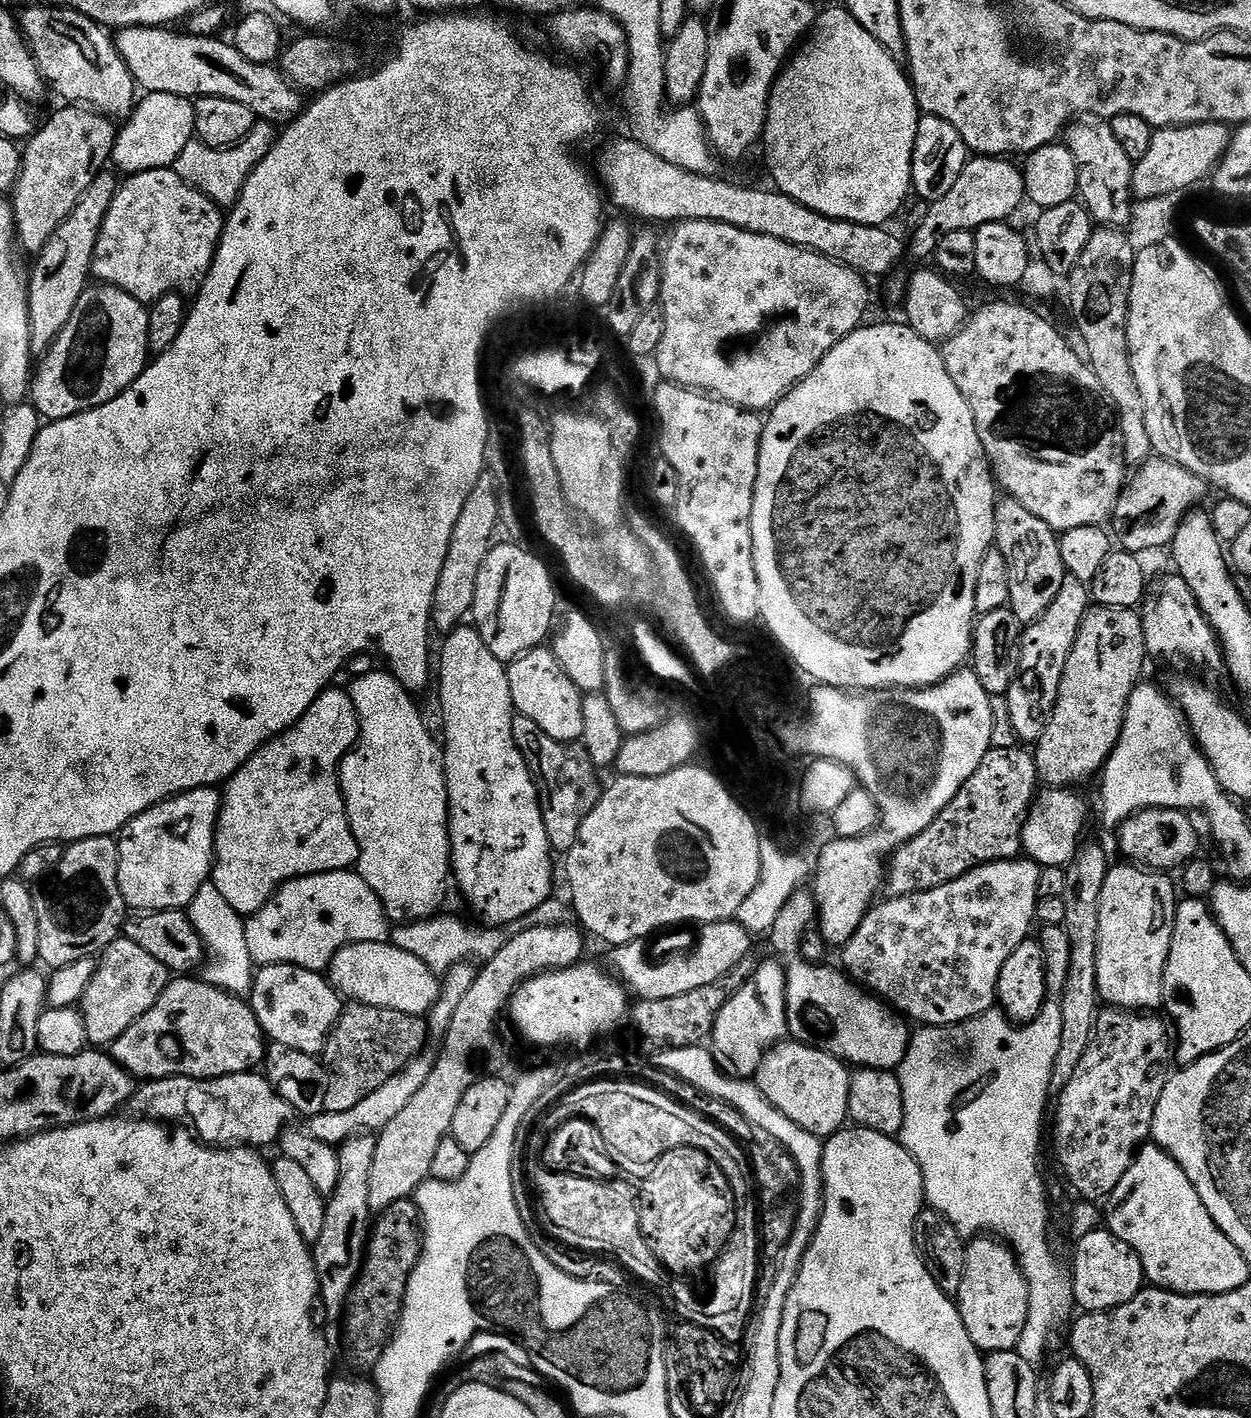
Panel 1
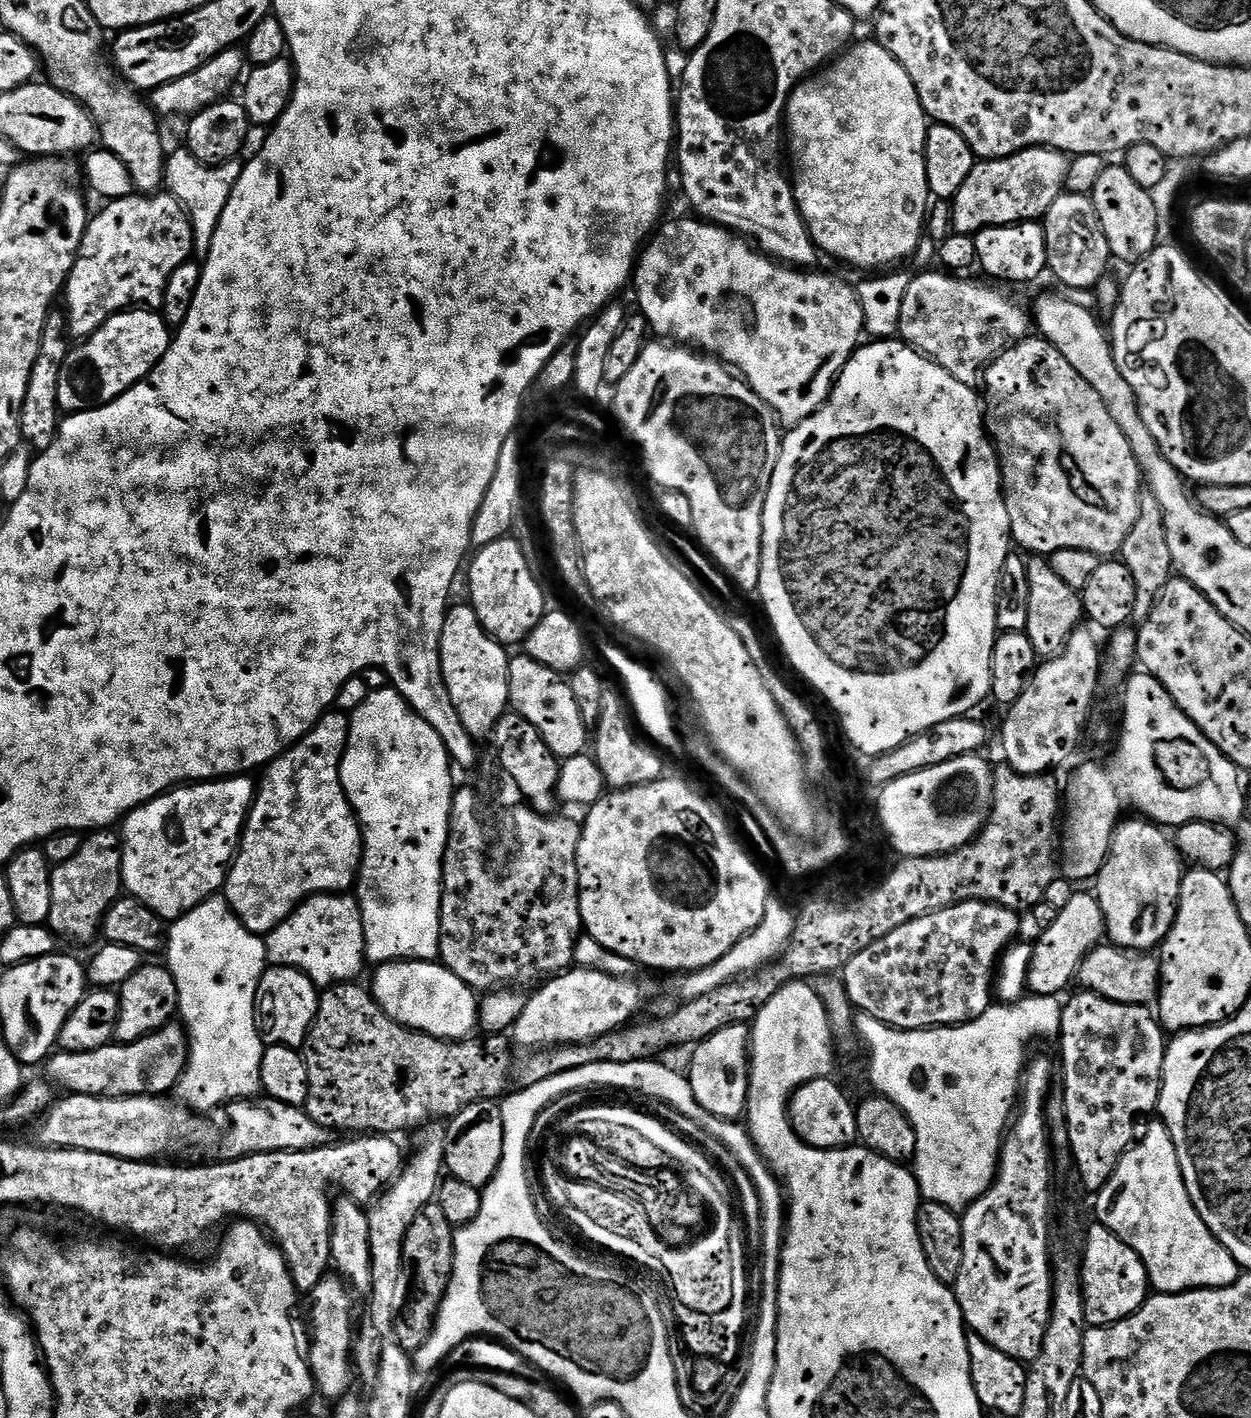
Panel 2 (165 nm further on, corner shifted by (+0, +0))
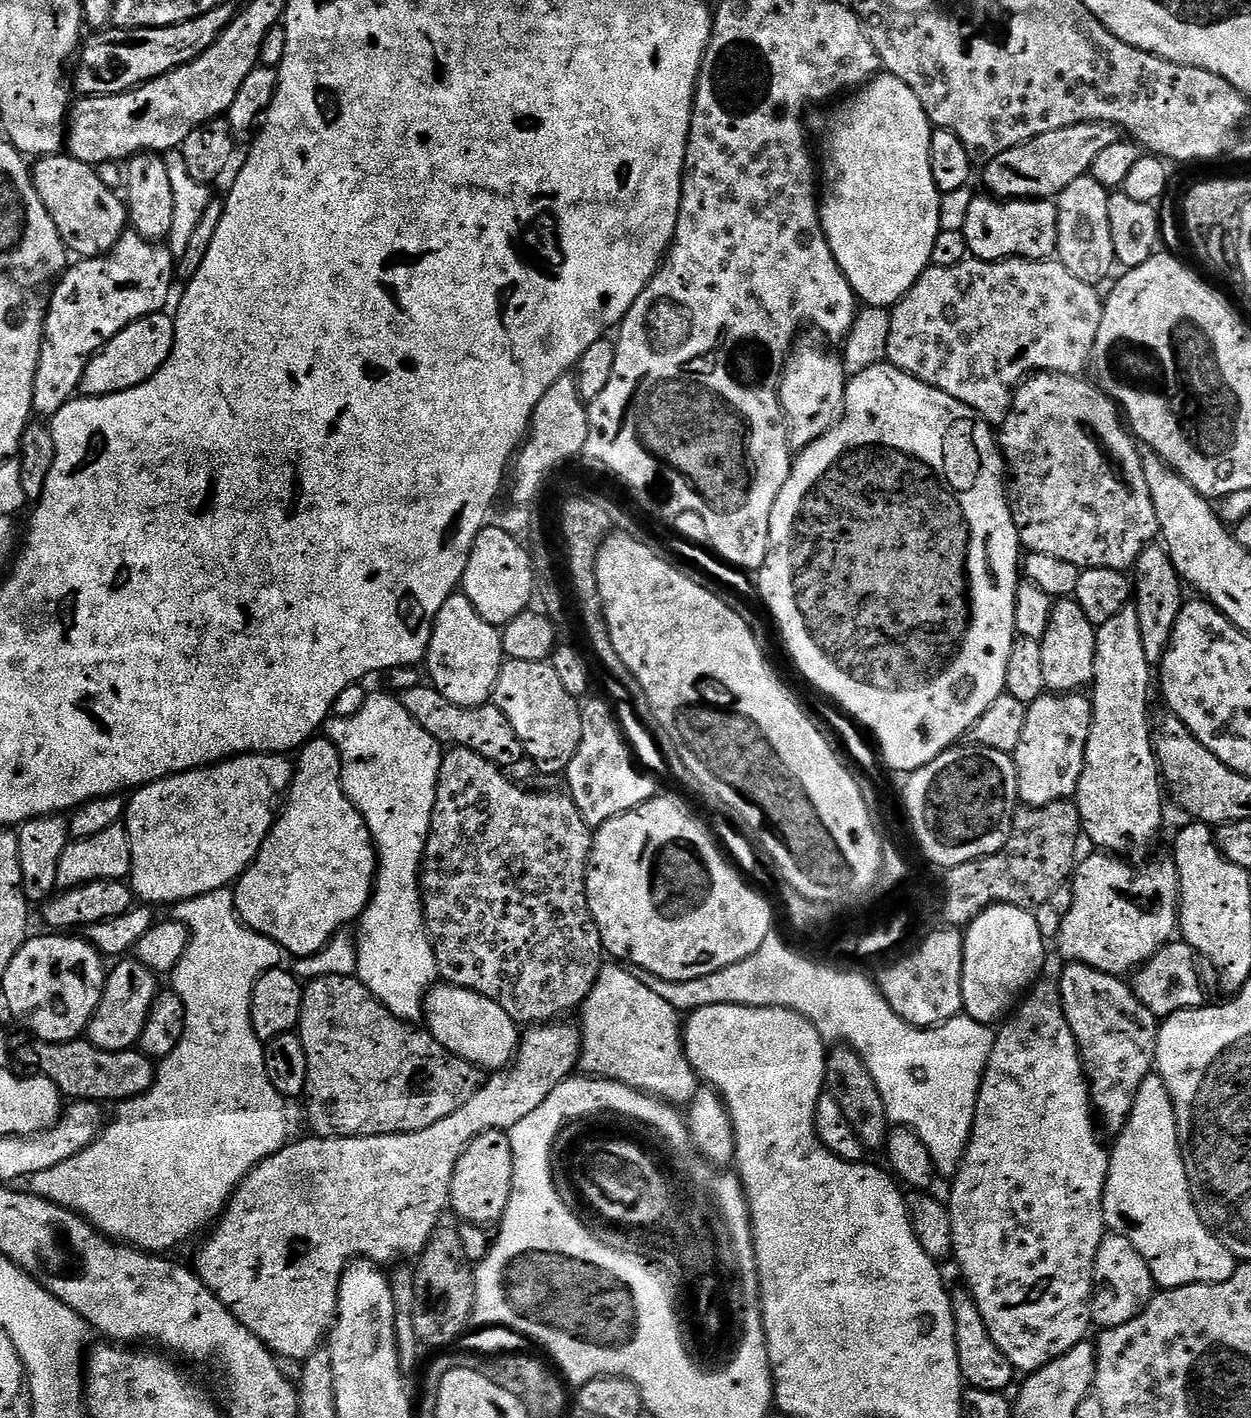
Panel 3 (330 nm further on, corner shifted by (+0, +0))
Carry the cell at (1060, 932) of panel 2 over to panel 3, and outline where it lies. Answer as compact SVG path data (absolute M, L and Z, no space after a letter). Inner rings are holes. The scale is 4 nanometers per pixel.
M1092 854L1096 856L1088 856L1079 861L1078 867L1071 877L1072 893L1074 894L1074 906L1070 906L1070 914L1063 916L1061 922L1060 933L1057 934L1054 944L1060 947L1060 952L1065 957L1065 961L1074 964L1085 964L1091 968L1097 968L1099 972L1108 972L1112 976L1123 977L1124 972L1127 974L1135 973L1140 965L1144 964L1150 958L1154 958L1154 954L1158 954L1158 950L1162 950L1164 945L1169 943L1177 935L1178 925L1180 923L1180 879L1178 878L1178 870L1176 869L1175 859L1168 858L1161 864L1148 864L1145 868L1135 868L1135 863L1129 862L1124 858L1117 858L1112 854Z

